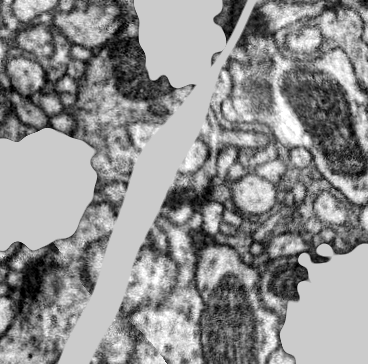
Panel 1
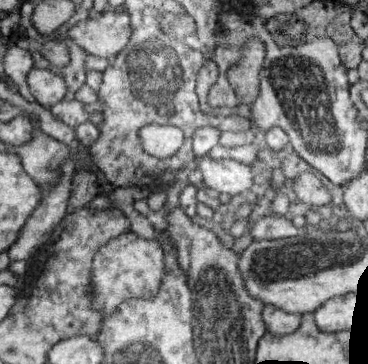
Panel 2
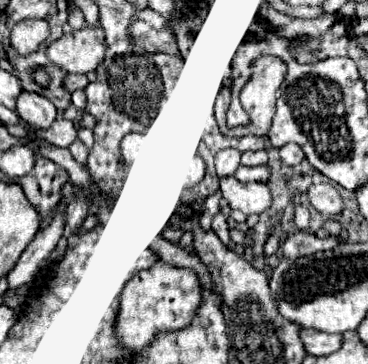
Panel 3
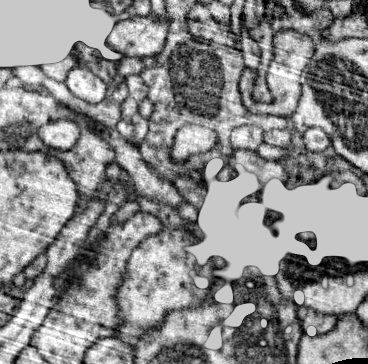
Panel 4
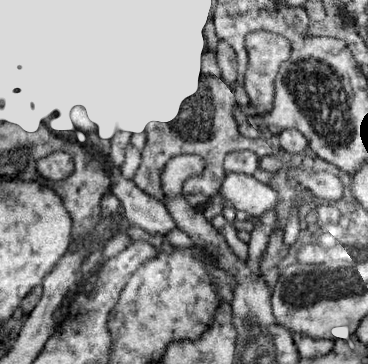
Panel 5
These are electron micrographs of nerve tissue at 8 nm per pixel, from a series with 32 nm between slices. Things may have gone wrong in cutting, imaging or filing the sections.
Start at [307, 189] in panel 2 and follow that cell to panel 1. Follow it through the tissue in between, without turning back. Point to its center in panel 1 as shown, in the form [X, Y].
[326, 207]

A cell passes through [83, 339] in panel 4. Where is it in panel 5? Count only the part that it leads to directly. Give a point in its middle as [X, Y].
[83, 343]

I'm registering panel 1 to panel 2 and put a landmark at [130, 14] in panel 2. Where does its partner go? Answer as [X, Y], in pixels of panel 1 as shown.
[118, 8]

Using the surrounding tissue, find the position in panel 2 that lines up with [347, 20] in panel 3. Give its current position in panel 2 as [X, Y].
[327, 0]

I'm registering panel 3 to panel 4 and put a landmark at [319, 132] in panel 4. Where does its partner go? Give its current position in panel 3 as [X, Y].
[293, 147]

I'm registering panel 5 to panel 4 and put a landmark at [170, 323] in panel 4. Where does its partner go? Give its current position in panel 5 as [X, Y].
[169, 351]

